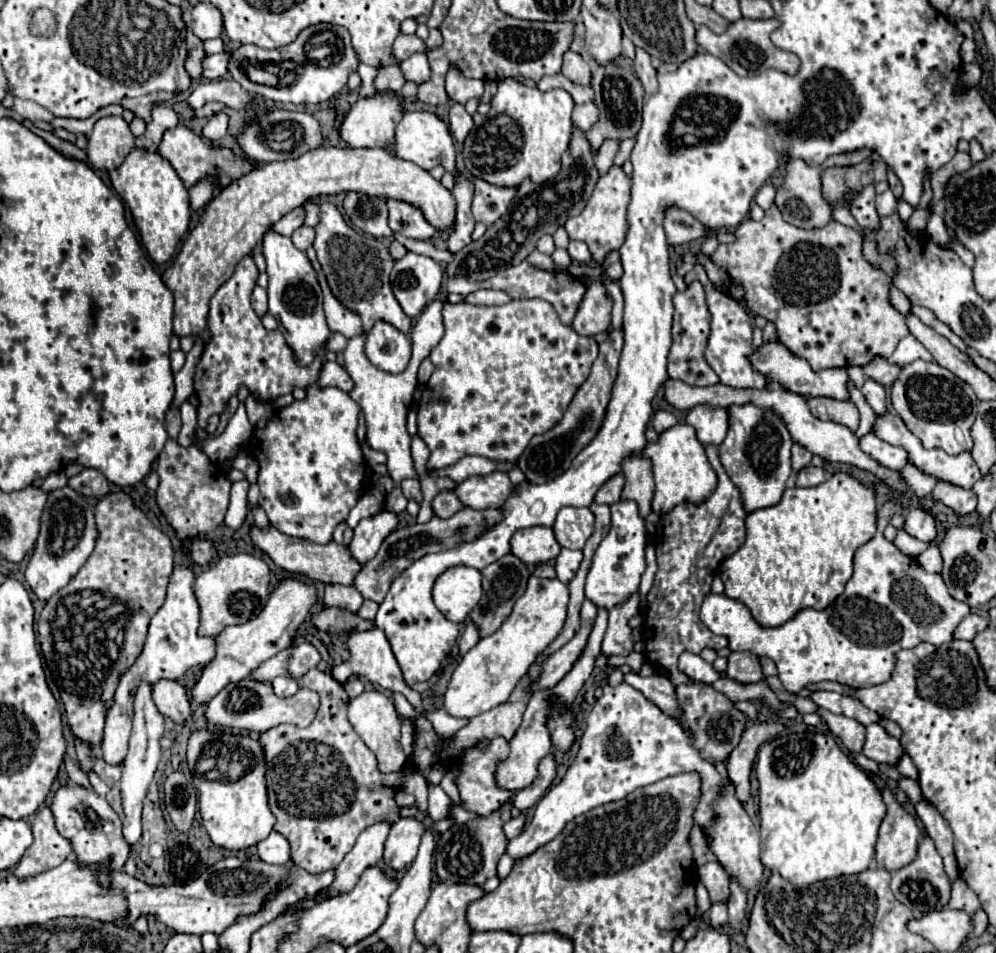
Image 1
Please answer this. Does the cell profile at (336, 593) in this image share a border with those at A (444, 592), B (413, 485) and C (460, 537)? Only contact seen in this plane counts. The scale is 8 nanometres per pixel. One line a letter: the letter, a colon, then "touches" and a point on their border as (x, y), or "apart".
A: apart
B: apart
C: touches (359, 591)

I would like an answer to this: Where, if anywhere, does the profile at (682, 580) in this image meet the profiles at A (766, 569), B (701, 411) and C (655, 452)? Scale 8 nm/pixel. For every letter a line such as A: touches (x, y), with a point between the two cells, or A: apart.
A: touches (738, 546)
B: touches (711, 442)
C: touches (711, 491)

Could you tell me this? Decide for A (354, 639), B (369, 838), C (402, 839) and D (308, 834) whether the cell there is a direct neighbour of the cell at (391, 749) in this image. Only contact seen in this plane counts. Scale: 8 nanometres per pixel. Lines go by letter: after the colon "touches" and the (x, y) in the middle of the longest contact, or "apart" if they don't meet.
A: touches (379, 688)
B: apart
C: apart
D: touches (367, 746)

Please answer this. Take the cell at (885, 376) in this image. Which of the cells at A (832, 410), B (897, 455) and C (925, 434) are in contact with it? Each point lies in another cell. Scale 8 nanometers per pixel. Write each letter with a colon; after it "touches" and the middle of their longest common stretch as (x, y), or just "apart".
A: apart
B: apart
C: touches (896, 378)

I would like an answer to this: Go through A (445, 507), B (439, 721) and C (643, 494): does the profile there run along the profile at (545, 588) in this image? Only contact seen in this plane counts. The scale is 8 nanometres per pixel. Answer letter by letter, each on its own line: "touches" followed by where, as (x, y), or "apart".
A: apart
B: touches (453, 715)
C: apart

